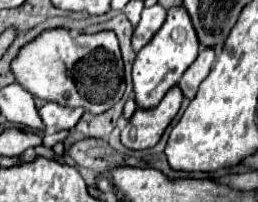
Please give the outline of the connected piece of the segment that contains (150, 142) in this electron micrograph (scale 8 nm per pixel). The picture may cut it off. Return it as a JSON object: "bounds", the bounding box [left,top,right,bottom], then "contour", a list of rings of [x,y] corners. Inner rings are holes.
{"bounds":[121,85,183,149],"contour":[[[175,85],[173,89],[167,91],[163,101],[149,109],[149,111],[135,111],[133,117],[129,119],[127,127],[121,131],[121,143],[127,149],[149,149],[155,147],[167,129],[167,125],[173,121],[177,115],[179,107],[183,101],[181,89]]]}

